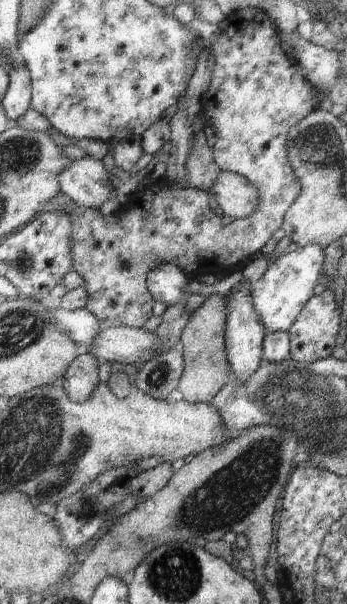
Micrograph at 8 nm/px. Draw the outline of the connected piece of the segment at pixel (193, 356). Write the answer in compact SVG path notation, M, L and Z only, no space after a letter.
M212 294L190 319L188 327L181 335L181 350L186 359L186 373L180 380L180 391L177 395L184 395L184 400L194 403L211 404L214 397L226 387L234 378L234 369L228 361L226 353L226 298L223 295Z

